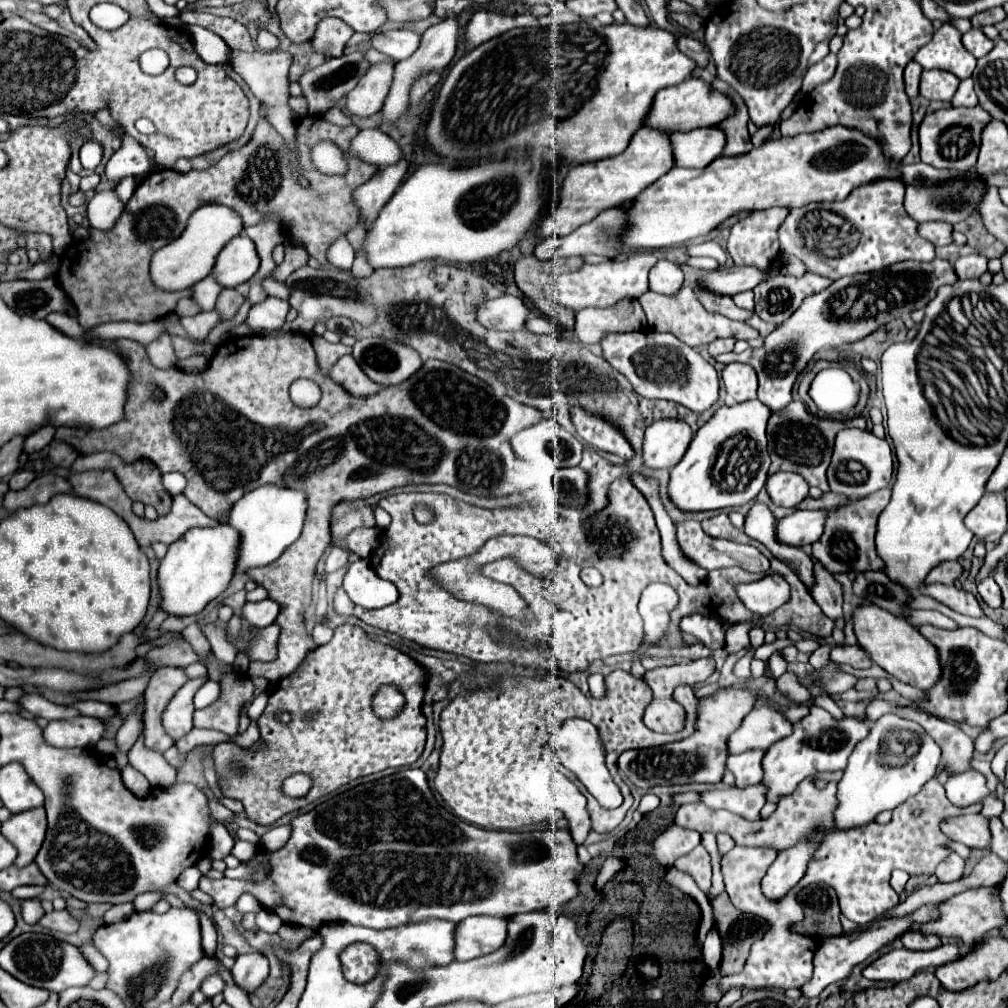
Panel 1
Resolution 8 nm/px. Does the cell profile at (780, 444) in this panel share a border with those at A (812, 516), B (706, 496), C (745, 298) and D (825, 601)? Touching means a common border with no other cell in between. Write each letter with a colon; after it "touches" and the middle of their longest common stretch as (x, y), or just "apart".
A: apart
B: touches (766, 443)
C: apart
D: apart

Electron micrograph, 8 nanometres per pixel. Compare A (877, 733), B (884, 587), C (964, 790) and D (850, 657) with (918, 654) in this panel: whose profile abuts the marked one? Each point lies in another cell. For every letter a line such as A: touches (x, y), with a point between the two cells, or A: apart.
A: apart
B: touches (886, 609)
C: apart
D: touches (866, 651)

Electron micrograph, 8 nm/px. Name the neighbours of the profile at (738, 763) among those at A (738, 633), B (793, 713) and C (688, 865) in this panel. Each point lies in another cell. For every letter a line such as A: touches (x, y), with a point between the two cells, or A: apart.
A: apart
B: apart
C: apart

